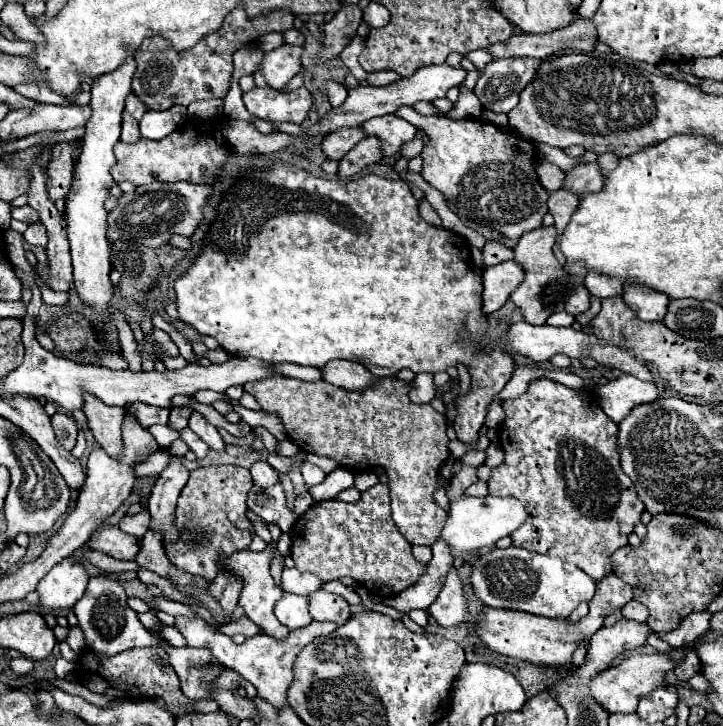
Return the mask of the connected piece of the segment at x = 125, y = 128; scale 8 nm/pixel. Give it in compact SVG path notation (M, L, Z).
M124 111L122 115L122 137L124 143L136 143L140 139L140 131L138 131L138 121L132 119L132 115L128 115L128 111Z

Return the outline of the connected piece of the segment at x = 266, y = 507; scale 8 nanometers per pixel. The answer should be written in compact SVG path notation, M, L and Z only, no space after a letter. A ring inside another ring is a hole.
M280 481L268 489L252 487L248 493L248 507L266 523L276 523L282 531L290 531L296 521L294 511L286 507L286 495Z

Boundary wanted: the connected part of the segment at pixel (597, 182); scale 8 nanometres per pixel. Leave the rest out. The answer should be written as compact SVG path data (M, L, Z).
M588 163L588 165L578 165L572 171L566 173L562 189L572 191L582 199L586 193L598 193L604 185L604 179L598 171L598 163Z

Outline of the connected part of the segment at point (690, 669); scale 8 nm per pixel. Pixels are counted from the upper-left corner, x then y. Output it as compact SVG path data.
M687 650L684 659L678 663L674 672L680 681L686 682L690 677L698 673L700 668L701 663L698 655L696 656L695 652Z

